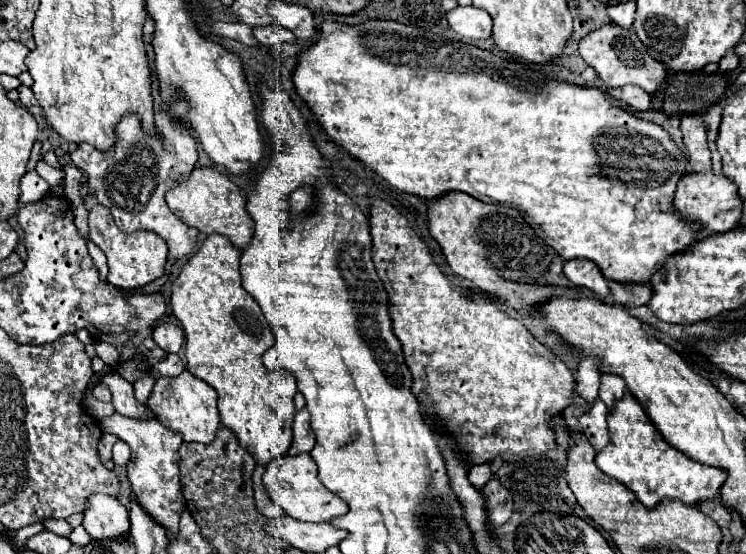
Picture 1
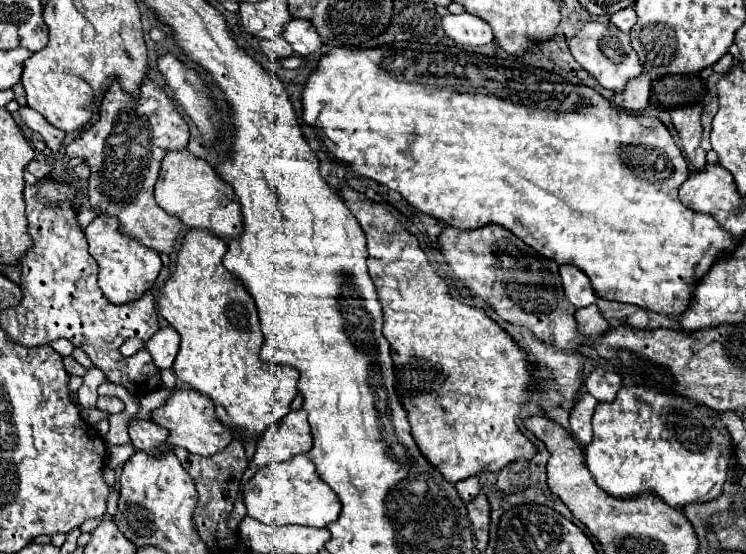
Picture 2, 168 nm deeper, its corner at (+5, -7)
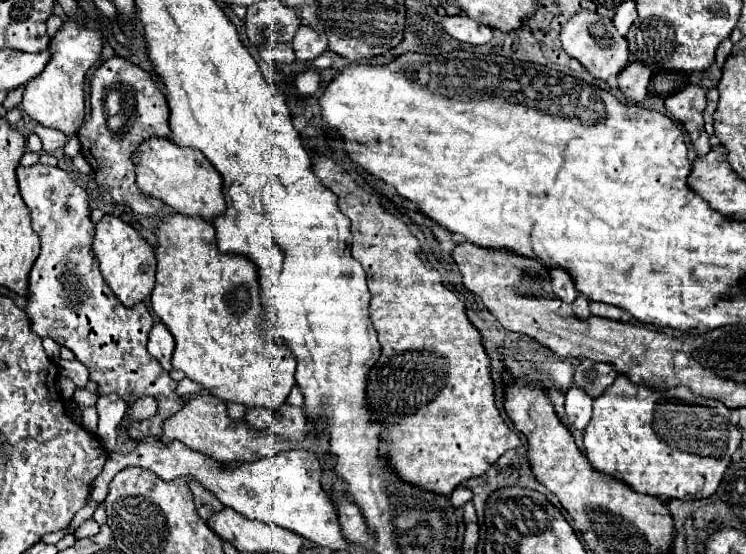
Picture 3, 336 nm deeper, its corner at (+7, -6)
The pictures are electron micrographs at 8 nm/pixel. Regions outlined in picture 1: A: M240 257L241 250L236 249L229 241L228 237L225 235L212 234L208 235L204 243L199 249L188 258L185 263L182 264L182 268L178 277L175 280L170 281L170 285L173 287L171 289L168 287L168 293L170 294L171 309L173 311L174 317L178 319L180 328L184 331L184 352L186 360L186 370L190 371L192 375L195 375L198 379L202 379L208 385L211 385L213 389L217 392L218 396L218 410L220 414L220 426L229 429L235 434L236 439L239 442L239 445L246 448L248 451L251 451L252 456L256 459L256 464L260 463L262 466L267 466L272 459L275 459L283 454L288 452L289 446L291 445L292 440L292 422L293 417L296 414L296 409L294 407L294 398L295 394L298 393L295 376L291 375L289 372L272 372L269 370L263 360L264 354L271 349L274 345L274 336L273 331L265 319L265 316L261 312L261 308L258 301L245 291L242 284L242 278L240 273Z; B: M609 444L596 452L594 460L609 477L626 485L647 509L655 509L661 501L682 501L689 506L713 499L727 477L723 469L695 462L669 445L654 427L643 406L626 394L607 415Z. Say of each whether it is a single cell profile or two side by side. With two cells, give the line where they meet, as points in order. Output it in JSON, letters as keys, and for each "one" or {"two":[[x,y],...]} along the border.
{"A":"one","B":"one"}

